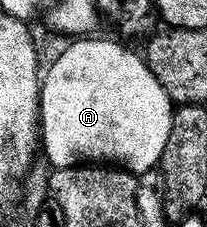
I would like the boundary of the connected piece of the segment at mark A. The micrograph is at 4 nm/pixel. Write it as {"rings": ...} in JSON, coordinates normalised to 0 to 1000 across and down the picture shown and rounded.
{"rings":[[[377,163],[338,181],[319,211],[261,260],[261,282],[242,300],[217,300],[213,344],[198,352],[198,476],[193,476],[193,665],[222,678],[222,700],[242,714],[246,740],[271,736],[372,736],[430,709],[454,727],[565,727],[633,762],[681,762],[749,749],[792,674],[792,639],[812,639],[812,586],[841,546],[845,476],[821,449],[812,410],[754,357],[754,339],[705,291],[700,256],[647,225],[623,225],[609,207],[585,207],[570,189],[546,189],[531,172],[454,172],[464,163]]]}

